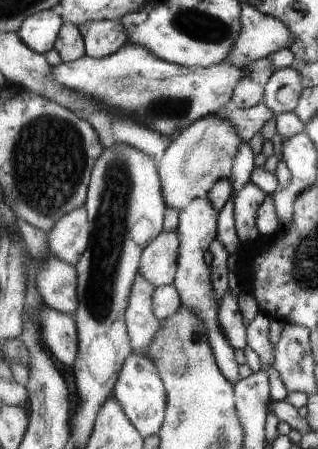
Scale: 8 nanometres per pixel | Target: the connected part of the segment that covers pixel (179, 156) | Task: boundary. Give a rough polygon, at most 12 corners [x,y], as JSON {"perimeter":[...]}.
{"perimeter":[[206,115],[156,161],[166,209],[180,213],[230,179],[242,139]]}

